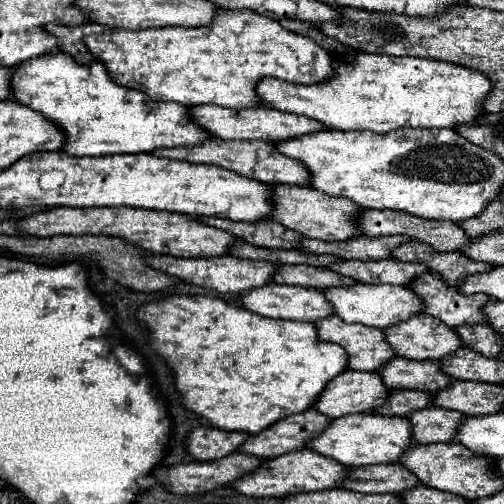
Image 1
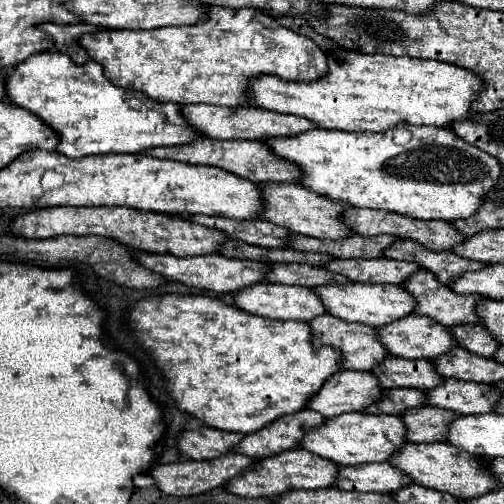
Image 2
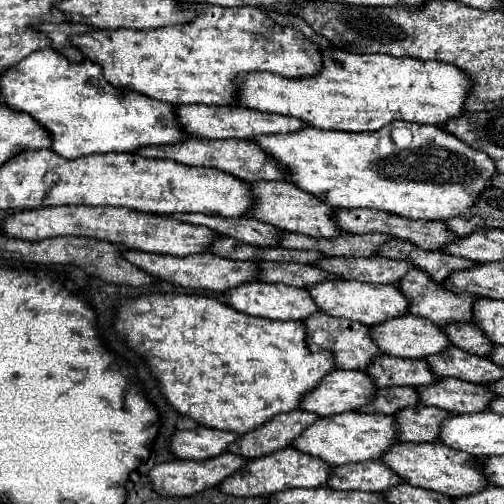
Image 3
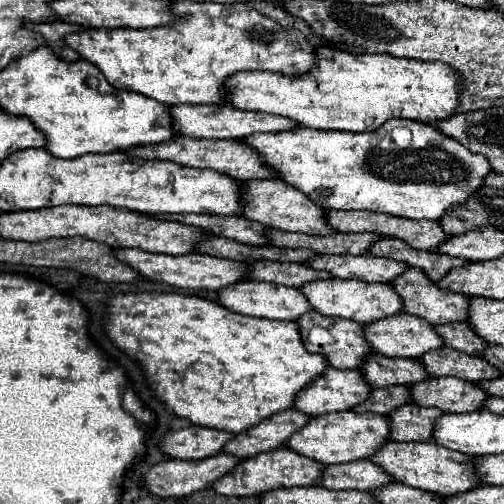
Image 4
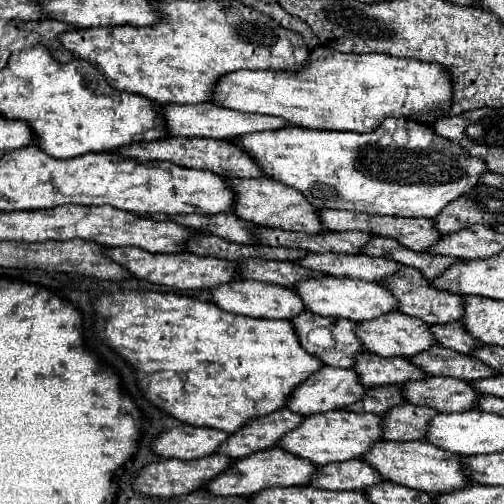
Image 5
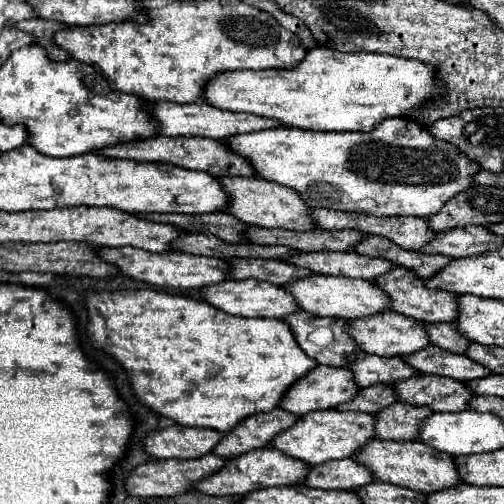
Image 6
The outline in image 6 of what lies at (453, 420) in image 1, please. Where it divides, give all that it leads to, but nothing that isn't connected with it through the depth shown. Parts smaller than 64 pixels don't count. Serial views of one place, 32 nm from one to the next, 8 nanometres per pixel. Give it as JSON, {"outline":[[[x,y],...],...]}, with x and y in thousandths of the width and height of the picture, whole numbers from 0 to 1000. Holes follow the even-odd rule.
{"outline":[[[806,798],[774,802],[762,817],[746,825],[746,869],[754,873],[821,873],[829,845],[849,829],[857,813],[837,806],[817,806]]]}

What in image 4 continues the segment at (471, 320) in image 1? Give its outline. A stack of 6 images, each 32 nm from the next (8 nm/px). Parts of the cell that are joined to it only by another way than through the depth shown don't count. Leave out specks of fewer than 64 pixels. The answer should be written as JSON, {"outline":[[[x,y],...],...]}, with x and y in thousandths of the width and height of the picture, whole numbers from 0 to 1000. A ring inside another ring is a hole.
{"outline":[[[806,532],[802,544],[786,548],[786,556],[774,560],[774,567],[798,591],[798,603],[802,603],[802,619],[806,623],[841,631],[845,639],[853,639],[861,647],[889,643],[889,639],[917,639],[917,635],[929,631],[929,587],[873,575],[861,560],[853,560],[841,548],[841,540],[833,540],[833,532]]]}

